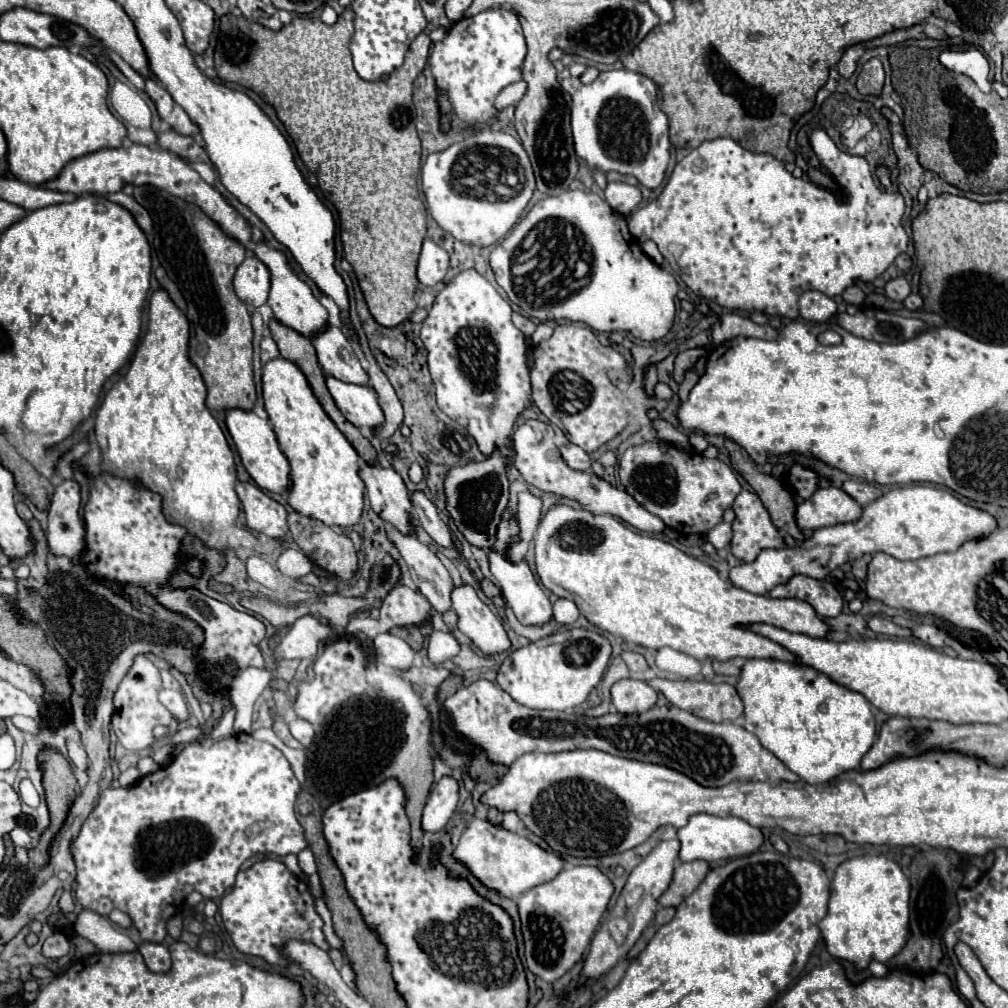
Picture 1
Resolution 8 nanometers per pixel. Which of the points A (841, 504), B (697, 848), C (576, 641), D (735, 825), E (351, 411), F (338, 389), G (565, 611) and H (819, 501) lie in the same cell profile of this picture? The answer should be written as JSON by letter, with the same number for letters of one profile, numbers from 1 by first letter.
{"A":1,"B":2,"C":3,"D":2,"E":4,"F":4,"G":5,"H":1}

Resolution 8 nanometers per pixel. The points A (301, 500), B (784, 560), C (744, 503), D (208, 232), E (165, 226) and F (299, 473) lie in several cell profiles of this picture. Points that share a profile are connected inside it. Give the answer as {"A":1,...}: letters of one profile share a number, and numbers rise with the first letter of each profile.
{"A":1,"B":2,"C":3,"D":4,"E":4,"F":1}

